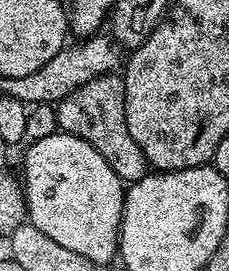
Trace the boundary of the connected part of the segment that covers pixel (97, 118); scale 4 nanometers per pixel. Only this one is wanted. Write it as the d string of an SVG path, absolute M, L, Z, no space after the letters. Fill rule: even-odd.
M120 74L100 75L87 81L87 85L79 85L79 89L61 100L55 108L58 128L66 135L87 141L87 145L91 145L91 149L95 149L95 153L99 153L99 157L103 157L103 161L115 169L122 183L138 183L144 175L150 174L151 168L143 149L135 145L131 129L127 129L125 81Z

